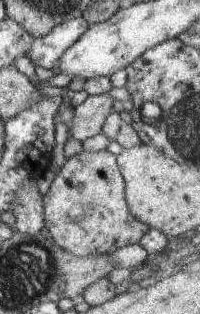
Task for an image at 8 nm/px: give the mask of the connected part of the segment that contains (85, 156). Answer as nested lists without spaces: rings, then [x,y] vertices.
[[[108,150],[82,151],[67,159],[54,178],[51,188],[43,196],[43,214],[45,226],[56,239],[58,247],[73,252],[77,256],[96,255],[107,259],[117,249],[138,244],[150,228],[130,213],[125,198],[125,181],[120,173],[117,157]]]

